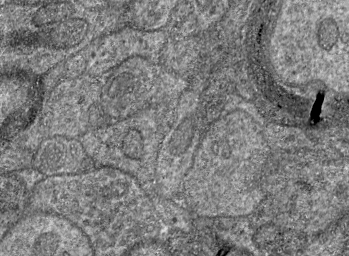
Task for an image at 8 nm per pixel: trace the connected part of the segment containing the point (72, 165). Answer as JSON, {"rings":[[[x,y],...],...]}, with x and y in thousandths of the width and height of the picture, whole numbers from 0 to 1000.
{"rings":[[[178,531],[126,539],[95,609],[92,656],[126,688],[226,676],[226,652],[249,602],[221,543],[201,543]]]}

